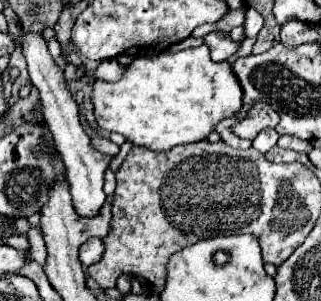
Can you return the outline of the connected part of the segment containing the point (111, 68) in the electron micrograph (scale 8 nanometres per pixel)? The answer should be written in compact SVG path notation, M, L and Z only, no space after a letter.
M116 59L104 60L96 69L93 78L95 80L100 79L107 82L116 82L121 79L125 68Z

